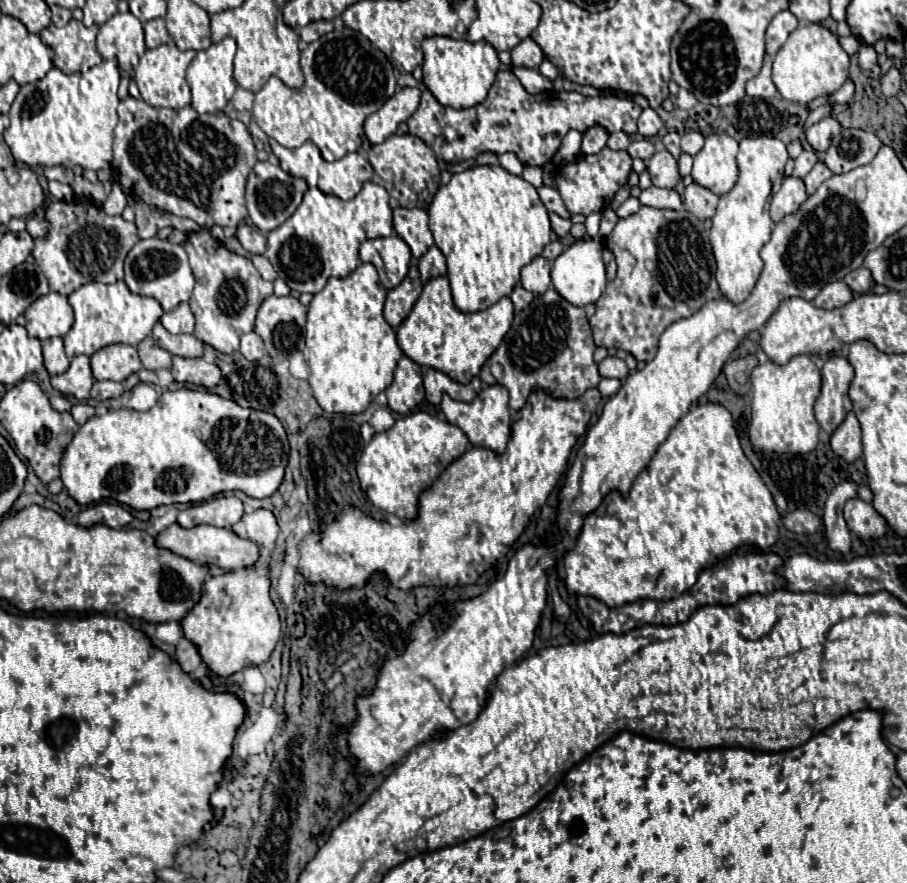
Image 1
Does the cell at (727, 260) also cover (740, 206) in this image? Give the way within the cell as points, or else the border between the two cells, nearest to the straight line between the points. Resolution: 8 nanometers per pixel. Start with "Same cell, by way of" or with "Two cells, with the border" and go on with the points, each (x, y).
Same cell, by way of (742, 233)

